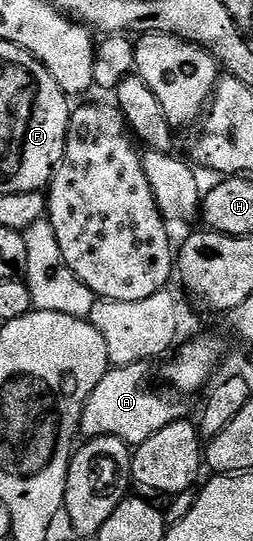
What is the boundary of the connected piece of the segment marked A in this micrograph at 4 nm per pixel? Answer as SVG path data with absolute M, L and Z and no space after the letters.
M139 362L129 366L109 368L106 376L98 380L98 388L89 396L80 421L80 434L85 439L114 435L118 440L135 448L150 440L154 432L162 432L166 424L185 417L184 410L176 402L167 402L148 387L149 363Z

